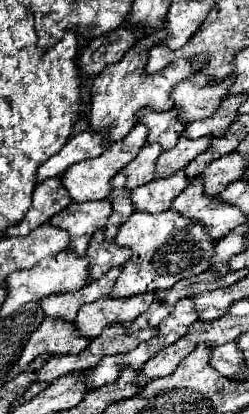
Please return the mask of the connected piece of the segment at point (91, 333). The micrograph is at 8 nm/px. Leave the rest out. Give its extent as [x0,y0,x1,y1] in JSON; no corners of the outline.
[75,294,153,338]

